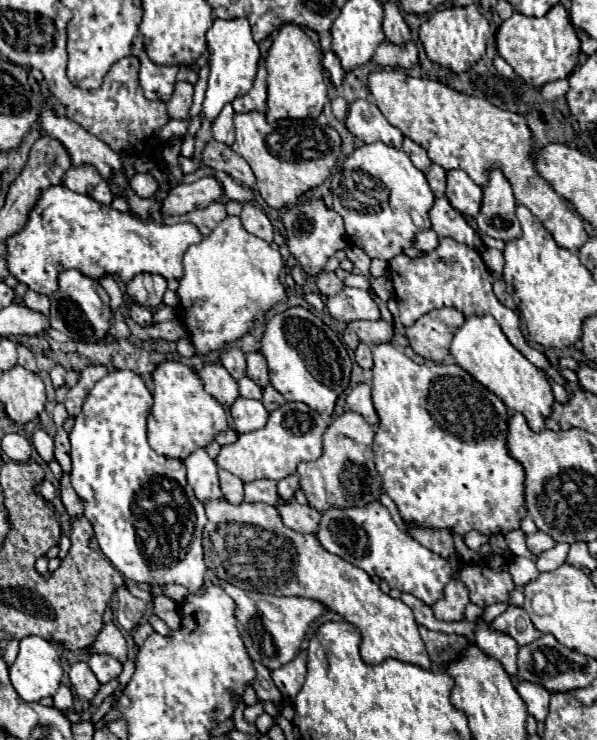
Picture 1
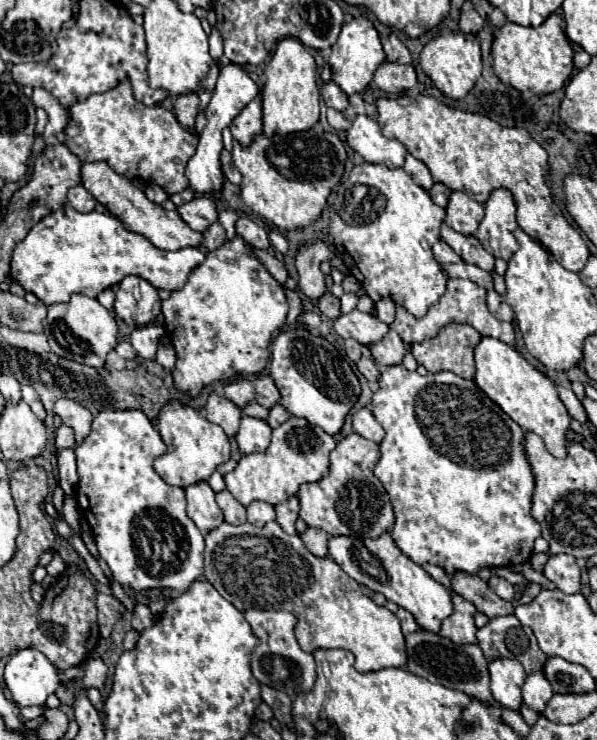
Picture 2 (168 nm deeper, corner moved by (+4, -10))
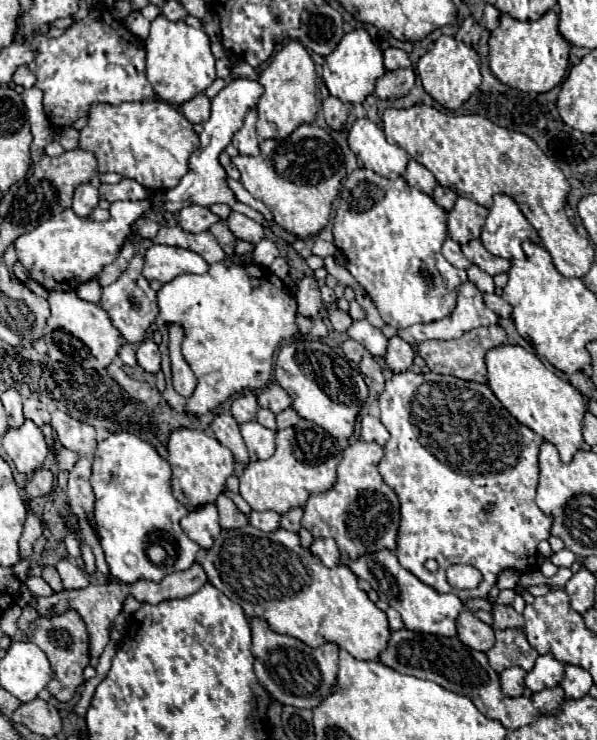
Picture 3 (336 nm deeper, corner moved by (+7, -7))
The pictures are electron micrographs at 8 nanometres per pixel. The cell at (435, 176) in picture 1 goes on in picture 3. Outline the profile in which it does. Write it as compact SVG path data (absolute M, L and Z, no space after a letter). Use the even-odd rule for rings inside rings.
M437 186L437 188L435 188L435 194L433 194L433 200L435 200L435 202L437 202L445 212L449 212L449 210L455 206L457 194L455 194L451 188Z

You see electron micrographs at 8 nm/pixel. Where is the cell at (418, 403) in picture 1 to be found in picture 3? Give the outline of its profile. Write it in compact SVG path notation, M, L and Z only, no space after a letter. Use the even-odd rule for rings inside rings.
M415 372L393 374L393 378L385 382L385 390L379 396L379 408L381 422L391 434L385 444L385 456L379 462L379 474L397 492L401 502L399 542L395 550L401 566L435 592L455 594L463 602L471 598L485 598L503 570L517 570L519 574L535 572L537 544L549 536L553 522L553 518L539 510L533 502L539 478L537 456L543 438L519 424L503 408L487 384L439 376L433 372L425 376ZM489 502L495 504L495 510L485 514L483 506ZM429 558L439 562L437 572L429 572L425 568L425 560ZM451 564L471 564L479 568L483 582L475 590L455 590L445 578L445 570Z

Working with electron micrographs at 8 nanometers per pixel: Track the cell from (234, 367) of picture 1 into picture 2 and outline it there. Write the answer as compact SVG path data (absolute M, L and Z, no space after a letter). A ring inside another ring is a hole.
M236 379L224 385L224 395L232 399L232 403L236 403L238 407L244 407L244 403L254 399L254 387L248 379Z

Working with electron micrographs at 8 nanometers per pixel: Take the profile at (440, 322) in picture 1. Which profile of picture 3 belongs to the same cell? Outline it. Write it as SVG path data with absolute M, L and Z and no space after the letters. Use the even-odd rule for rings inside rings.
M495 324L489 328L475 328L465 332L465 338L453 338L453 340L425 340L421 342L417 354L427 362L429 370L443 376L455 376L469 382L481 382L487 384L487 366L485 366L485 354L501 344L507 342L505 330Z

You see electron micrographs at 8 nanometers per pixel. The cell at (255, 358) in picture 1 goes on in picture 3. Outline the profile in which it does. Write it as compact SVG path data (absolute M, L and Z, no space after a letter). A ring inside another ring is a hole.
M269 384L257 392L257 400L261 408L269 408L273 414L283 412L293 404L291 396L279 386L279 384Z

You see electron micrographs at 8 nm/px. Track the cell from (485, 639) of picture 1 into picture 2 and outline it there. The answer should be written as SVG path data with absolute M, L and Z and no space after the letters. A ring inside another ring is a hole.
M494 659L488 663L488 671L494 699L506 709L520 711L522 685L526 681L522 663L516 659Z

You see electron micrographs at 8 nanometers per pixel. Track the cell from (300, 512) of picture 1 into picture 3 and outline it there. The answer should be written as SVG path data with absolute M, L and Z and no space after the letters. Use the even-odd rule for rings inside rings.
M325 538L325 540L315 540L311 546L311 552L315 556L321 558L321 562L329 568L335 568L341 564L341 550L337 548L333 538Z

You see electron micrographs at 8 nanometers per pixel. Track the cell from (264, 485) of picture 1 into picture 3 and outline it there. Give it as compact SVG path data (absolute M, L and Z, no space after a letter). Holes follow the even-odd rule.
M251 512L251 516L249 516L249 524L263 532L279 530L281 528L279 520L281 520L281 516L277 512Z

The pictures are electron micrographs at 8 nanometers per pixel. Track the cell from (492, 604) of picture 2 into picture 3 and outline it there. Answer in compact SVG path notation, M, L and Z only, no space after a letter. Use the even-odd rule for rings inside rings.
M493 604L493 628L495 630L507 630L507 628L517 628L523 630L523 616L517 614L511 606L497 606Z

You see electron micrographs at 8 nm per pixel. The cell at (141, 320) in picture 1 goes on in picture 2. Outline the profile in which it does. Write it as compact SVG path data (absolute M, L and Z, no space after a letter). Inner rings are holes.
M150 323L150 325L142 325L142 327L136 327L130 335L130 343L132 347L136 349L138 357L144 357L144 359L154 359L156 355L156 345L160 341L160 337L166 335L164 331L164 325L160 323Z

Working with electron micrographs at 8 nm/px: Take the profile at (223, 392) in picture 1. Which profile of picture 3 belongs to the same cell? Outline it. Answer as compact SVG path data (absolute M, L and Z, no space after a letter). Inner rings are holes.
M219 414L219 416L215 416L211 428L215 432L215 438L225 448L229 448L233 452L237 462L249 464L249 456L247 456L247 448L245 448L245 442L241 438L241 432L239 432L239 424L233 420L231 414Z

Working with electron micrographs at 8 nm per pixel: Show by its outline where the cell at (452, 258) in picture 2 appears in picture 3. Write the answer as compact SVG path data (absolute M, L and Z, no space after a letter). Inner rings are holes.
M447 238L445 240L445 244L443 244L443 256L455 266L455 268L469 268L471 266L471 262L463 256L463 252L461 252L461 246L455 242L455 240L451 240L451 238Z

